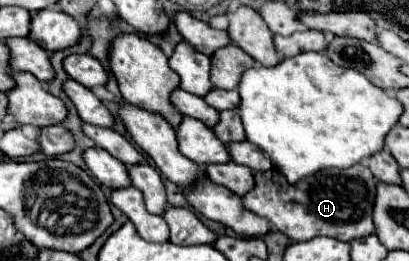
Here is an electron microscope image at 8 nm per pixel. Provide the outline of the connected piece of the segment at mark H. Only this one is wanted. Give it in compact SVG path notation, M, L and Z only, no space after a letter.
M365 164L351 168L325 168L309 182L289 184L279 170L255 172L255 188L243 196L245 208L271 222L271 228L283 232L293 242L313 240L317 236L329 236L341 242L359 240L375 234L373 204L375 204L377 180Z

